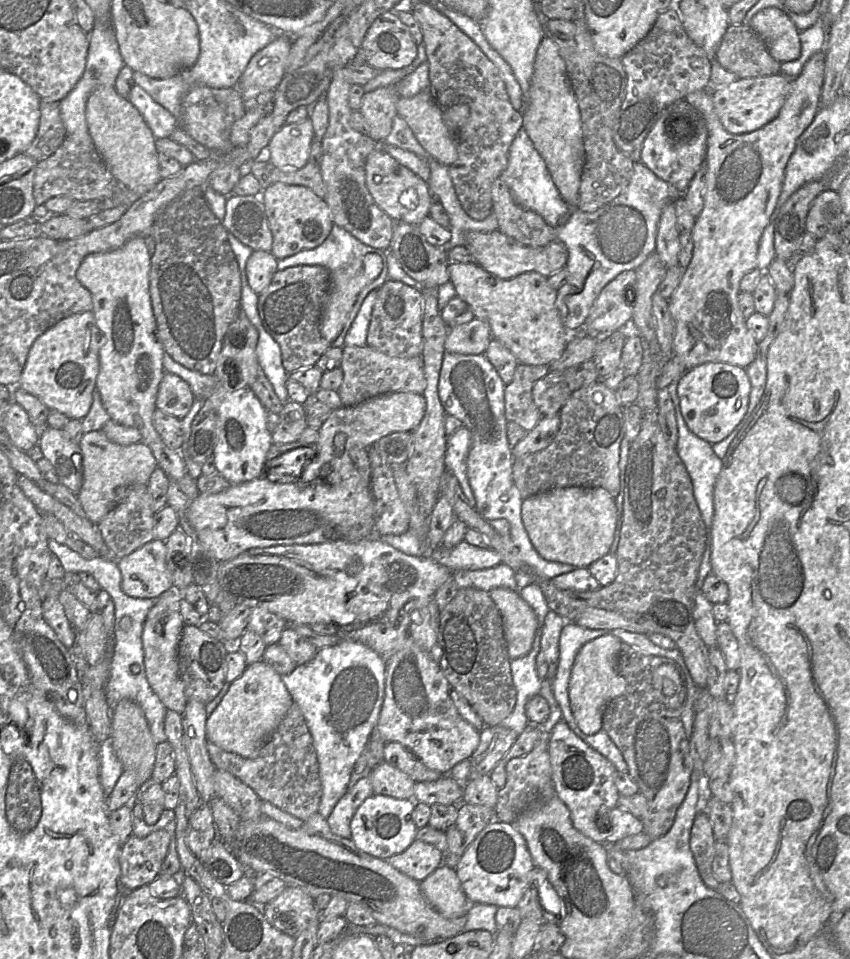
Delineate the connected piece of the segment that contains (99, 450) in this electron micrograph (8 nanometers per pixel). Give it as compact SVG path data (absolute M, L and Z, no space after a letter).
M102 430L84 433L78 445L83 458L83 484L77 498L85 516L96 525L117 505L119 488L147 484L158 467L150 448L143 442L119 445L111 442Z

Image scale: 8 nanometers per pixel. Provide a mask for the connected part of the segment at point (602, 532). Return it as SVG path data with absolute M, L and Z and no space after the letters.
M602 487L556 488L525 498L521 517L541 557L588 568L610 551L617 524L617 506L615 498Z

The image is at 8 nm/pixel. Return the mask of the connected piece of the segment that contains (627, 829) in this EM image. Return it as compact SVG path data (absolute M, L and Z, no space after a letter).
M619 806L602 813L598 822L601 823L601 827L605 825L609 830L605 844L614 844L625 837L636 835L643 831L642 820Z

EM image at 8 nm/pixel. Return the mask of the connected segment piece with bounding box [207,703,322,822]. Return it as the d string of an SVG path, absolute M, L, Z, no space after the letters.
M297 704L291 705L255 758L243 758L224 751L211 742L207 743L207 752L216 770L231 773L249 786L261 801L267 801L303 822L318 813L322 796L318 761L312 737Z

